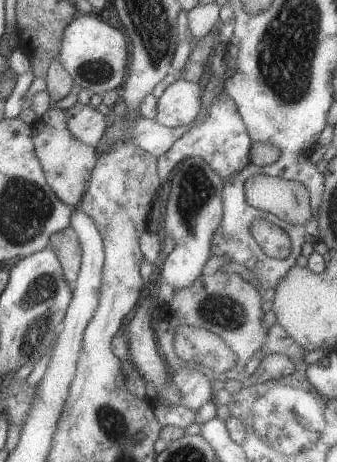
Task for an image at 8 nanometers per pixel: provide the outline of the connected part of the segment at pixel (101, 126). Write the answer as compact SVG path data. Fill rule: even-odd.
M78 102L63 111L64 116L66 116L66 126L68 130L80 140L80 142L90 147L96 147L98 140L100 140L106 128L104 116L89 104L83 105Z

